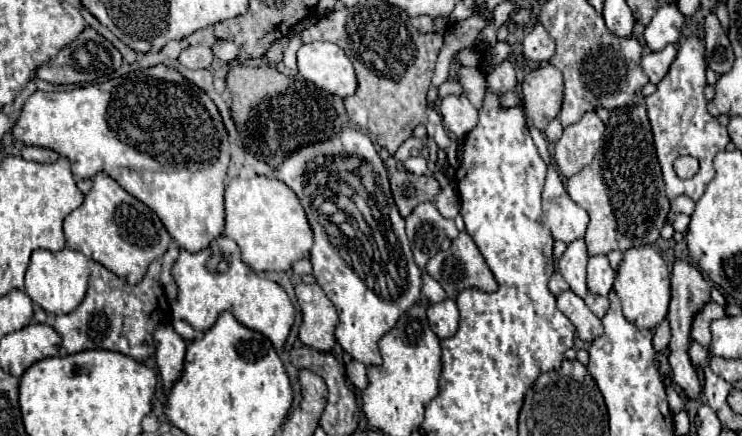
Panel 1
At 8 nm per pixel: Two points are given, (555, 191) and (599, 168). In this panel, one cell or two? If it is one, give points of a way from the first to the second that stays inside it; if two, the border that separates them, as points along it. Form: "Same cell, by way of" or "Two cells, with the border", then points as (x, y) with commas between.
Two cells, with the border (565, 180), (566, 189), (571, 200), (589, 214), (590, 222), (584, 239)

